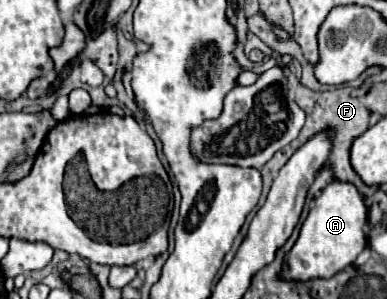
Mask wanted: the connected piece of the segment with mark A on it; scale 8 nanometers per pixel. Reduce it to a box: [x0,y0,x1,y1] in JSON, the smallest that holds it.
[282,181,368,281]

